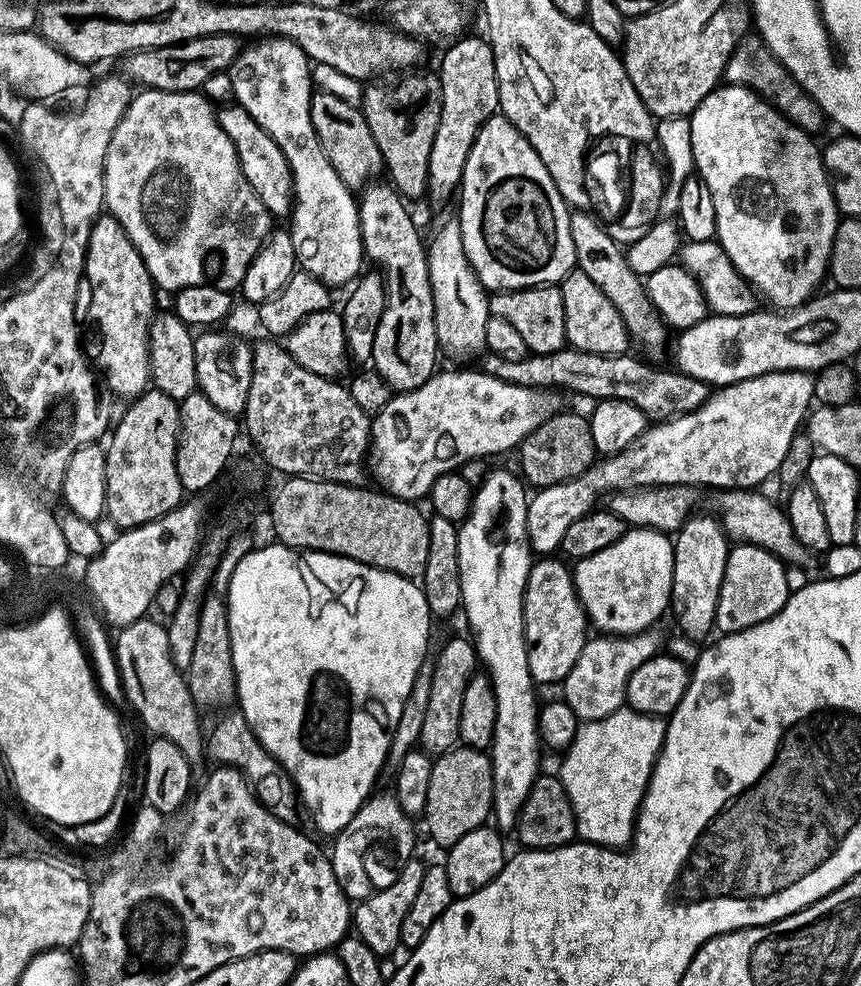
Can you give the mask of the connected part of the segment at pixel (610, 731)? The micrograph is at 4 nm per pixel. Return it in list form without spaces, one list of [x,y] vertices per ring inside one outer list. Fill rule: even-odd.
[[[627,706],[601,720],[585,720],[577,727],[574,742],[563,753],[558,775],[576,815],[576,835],[589,844],[623,850],[636,833],[636,815],[652,777],[658,754],[662,750],[666,724],[659,716],[647,716]]]

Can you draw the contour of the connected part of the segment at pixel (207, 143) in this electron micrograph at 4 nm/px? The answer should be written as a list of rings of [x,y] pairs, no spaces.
[[[157,88],[140,90],[133,95],[132,101],[124,112],[122,122],[118,122],[114,130],[113,138],[110,139],[109,149],[106,150],[104,164],[104,208],[107,215],[118,218],[118,222],[126,230],[130,242],[142,254],[142,262],[146,262],[146,270],[152,275],[152,283],[157,289],[175,294],[179,288],[186,286],[198,286],[199,284],[213,284],[222,290],[232,292],[239,289],[242,278],[246,278],[246,270],[250,262],[258,254],[258,250],[267,240],[269,232],[274,228],[272,213],[262,206],[262,198],[254,194],[250,182],[246,182],[246,174],[242,172],[242,166],[238,160],[238,154],[234,150],[234,142],[222,130],[217,109],[211,100],[204,95],[203,91],[194,92],[163,92]]]

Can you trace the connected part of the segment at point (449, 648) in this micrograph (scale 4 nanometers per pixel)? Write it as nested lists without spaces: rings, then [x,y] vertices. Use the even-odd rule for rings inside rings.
[[[456,636],[444,644],[432,664],[432,689],[430,690],[430,710],[426,710],[426,722],[422,722],[419,747],[428,756],[435,758],[460,744],[458,718],[462,718],[462,694],[472,676],[478,672],[476,645],[471,639]]]

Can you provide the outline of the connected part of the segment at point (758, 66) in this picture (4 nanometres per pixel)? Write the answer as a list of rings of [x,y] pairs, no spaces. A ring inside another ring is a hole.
[[[749,34],[740,41],[740,45],[730,54],[730,62],[726,62],[724,71],[724,84],[733,84],[748,88],[751,92],[767,100],[773,108],[777,108],[780,113],[794,126],[798,126],[803,132],[817,134],[824,128],[826,117],[822,106],[818,106],[816,99],[803,88],[798,81],[793,78],[782,66],[782,62],[774,53],[765,46],[759,35]]]

